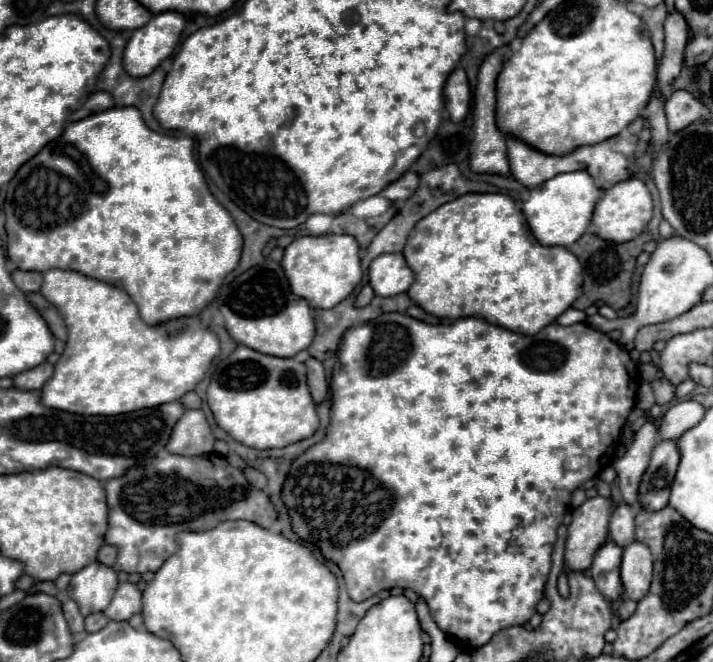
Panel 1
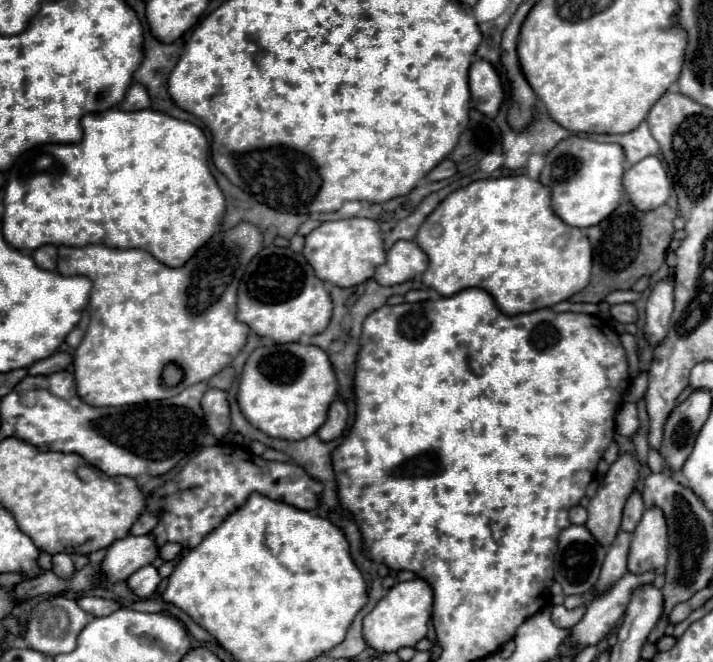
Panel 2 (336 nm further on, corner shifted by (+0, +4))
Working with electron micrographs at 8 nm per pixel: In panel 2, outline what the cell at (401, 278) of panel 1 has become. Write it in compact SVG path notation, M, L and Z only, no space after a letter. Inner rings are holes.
M400 240L388 250L386 262L376 268L374 280L380 286L396 286L422 274L426 268L428 256L418 248L418 244L412 240Z

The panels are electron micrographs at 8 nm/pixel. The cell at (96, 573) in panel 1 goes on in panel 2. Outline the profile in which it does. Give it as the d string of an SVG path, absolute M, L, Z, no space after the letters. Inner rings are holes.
M152 534L126 536L108 546L102 570L108 582L122 582L142 566L152 564L158 558L156 538Z

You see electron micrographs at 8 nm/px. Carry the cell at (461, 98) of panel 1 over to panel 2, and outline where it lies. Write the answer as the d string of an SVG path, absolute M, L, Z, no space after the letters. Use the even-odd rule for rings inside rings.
M478 58L470 66L470 92L476 110L490 118L498 114L504 102L504 86L498 70L490 62Z

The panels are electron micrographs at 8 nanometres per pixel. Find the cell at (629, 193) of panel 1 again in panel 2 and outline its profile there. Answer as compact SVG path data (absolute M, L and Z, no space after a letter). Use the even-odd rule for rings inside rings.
M648 156L632 164L624 174L624 188L628 198L638 210L654 210L662 206L674 188L662 160L658 156Z

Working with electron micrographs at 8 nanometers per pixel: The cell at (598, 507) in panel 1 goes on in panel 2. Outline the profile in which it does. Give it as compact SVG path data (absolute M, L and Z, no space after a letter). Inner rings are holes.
M624 452L618 456L618 460L610 466L598 494L590 500L588 504L588 520L586 520L586 526L588 530L592 530L594 538L602 544L602 546L610 546L620 530L620 520L622 520L622 510L624 510L624 504L628 500L628 496L632 494L632 490L636 488L636 482L638 482L638 472L640 472L640 464L638 460Z

